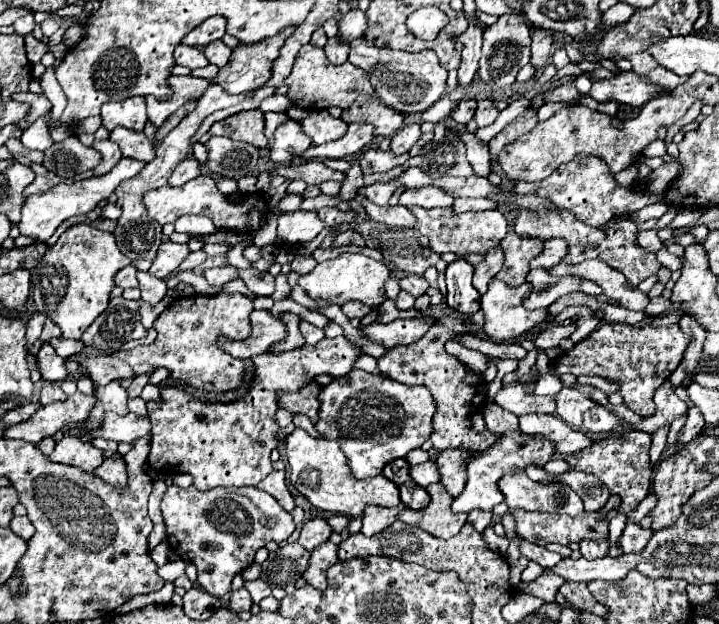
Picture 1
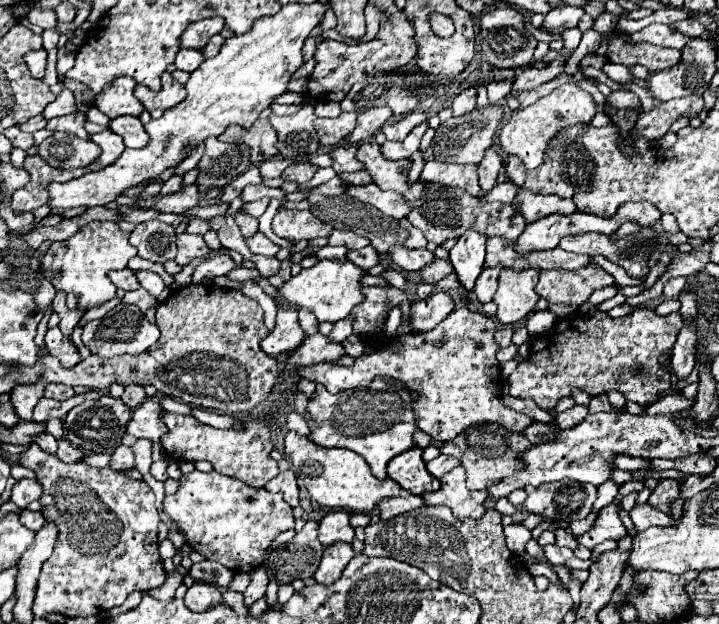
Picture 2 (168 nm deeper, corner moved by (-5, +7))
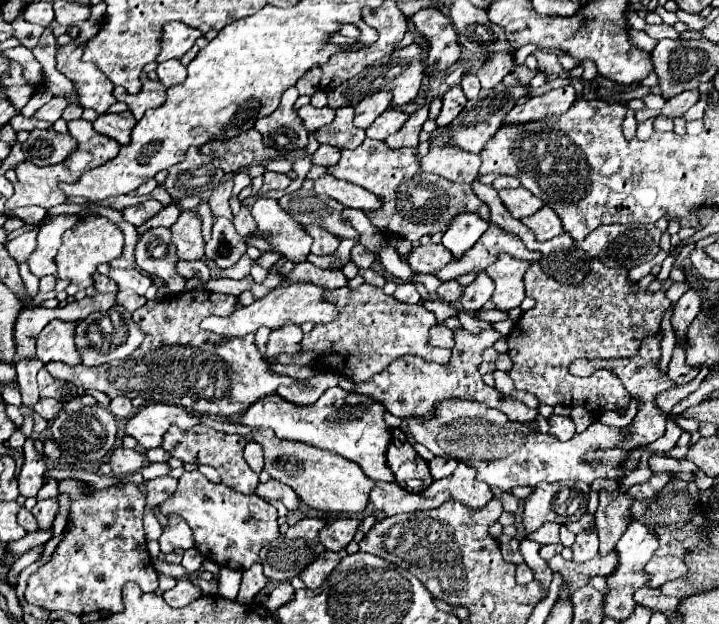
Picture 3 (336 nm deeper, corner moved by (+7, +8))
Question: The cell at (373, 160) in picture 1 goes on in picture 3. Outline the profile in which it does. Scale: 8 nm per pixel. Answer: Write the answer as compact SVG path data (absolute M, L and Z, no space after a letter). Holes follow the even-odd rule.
M428 107L418 109L416 113L410 115L410 119L402 125L402 129L394 135L390 135L388 139L384 139L384 143L390 149L402 149L402 147L416 147L418 145L418 133L422 129L422 123L428 117Z

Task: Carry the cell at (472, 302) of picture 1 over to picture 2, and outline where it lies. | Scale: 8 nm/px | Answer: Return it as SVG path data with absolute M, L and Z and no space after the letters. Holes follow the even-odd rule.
M468 230L458 238L454 248L450 250L450 260L466 290L474 288L474 282L484 268L486 240L488 236L480 236L480 232Z

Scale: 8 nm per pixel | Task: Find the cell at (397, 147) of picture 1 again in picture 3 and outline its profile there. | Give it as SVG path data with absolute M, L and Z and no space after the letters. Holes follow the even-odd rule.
M386 109L368 129L366 135L370 139L386 139L388 135L396 133L404 123L408 121L408 115L400 109Z

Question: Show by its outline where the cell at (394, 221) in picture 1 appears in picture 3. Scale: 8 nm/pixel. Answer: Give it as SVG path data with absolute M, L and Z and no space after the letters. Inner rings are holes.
M326 173L324 177L320 177L314 183L314 191L318 195L328 195L332 199L336 199L338 203L352 207L352 209L362 209L362 211L378 211L382 207L380 199L376 199L374 193L352 185L348 181L340 181L336 177L332 177L330 173Z

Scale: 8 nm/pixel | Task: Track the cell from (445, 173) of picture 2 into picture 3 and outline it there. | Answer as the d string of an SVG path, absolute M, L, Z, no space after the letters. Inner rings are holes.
M432 147L420 159L422 171L436 173L454 183L472 183L478 177L480 155L468 155L456 147Z

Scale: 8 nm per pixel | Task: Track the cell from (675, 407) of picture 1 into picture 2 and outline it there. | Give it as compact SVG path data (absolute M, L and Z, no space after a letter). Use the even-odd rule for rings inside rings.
M696 324L682 326L680 336L672 348L672 368L678 378L686 378L696 366Z

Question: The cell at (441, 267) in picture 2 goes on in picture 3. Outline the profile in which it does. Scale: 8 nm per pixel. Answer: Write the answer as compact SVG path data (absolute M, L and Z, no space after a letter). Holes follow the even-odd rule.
M442 243L420 245L412 249L412 253L408 255L408 265L416 273L436 273L450 261L452 261L452 253Z

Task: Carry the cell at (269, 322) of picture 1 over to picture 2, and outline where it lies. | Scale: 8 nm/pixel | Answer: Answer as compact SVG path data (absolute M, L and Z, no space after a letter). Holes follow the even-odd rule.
M278 310L276 328L262 340L262 350L268 356L278 356L282 352L292 352L304 342L304 330L298 322L296 310Z

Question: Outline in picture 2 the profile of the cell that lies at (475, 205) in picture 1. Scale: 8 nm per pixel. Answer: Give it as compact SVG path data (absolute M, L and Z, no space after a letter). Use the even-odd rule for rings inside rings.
M510 180L494 186L488 194L484 194L486 200L498 200L498 202L512 202L516 198L516 194L520 192L520 186L514 186Z

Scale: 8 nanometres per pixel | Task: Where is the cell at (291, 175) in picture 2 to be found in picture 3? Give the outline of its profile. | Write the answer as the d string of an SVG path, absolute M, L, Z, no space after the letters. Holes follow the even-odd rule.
M266 171L262 177L264 177L262 191L270 191L270 189L276 189L276 191L280 191L280 189L286 189L286 187L290 187L290 183L292 183L292 179L290 179L288 175L284 175L284 173Z

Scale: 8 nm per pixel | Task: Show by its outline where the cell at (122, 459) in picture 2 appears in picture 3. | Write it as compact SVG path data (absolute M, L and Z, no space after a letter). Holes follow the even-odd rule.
M114 449L110 455L110 465L114 475L130 475L134 471L138 471L140 467L144 467L146 459L142 453L134 451L134 449Z

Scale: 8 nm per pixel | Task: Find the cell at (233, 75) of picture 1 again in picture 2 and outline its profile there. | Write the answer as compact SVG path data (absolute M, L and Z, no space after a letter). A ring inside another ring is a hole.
M286 4L272 16L262 16L244 34L228 38L218 56L204 60L202 66L190 74L186 82L186 98L174 108L166 110L162 118L150 120L144 128L150 136L148 146L140 150L124 150L124 154L110 166L84 174L70 182L50 184L52 208L76 208L76 206L106 206L138 184L154 182L168 168L186 160L186 148L198 148L206 138L220 136L228 126L236 124L250 128L262 110L274 104L274 98L286 92L292 74L304 64L302 46L308 34L322 22L328 4Z

